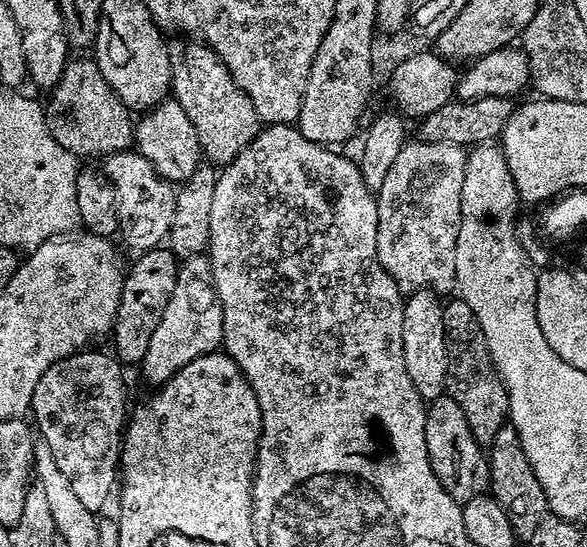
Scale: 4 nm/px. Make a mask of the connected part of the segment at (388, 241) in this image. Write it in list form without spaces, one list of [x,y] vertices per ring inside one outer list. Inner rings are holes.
[[[403,142],[400,151],[387,162],[386,174],[382,176],[382,182],[377,184],[374,204],[376,222],[372,246],[378,264],[399,284],[430,285],[438,275],[438,262],[442,259],[442,238],[446,234],[447,238],[452,231],[450,203],[452,207],[452,192],[459,182],[460,166],[464,157],[462,153],[458,153],[459,148],[453,143],[413,142]]]

